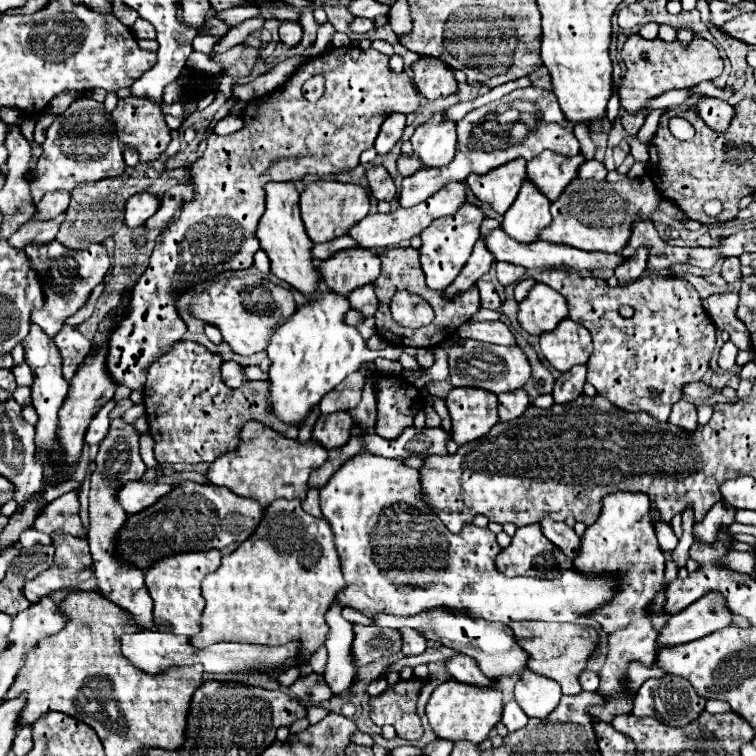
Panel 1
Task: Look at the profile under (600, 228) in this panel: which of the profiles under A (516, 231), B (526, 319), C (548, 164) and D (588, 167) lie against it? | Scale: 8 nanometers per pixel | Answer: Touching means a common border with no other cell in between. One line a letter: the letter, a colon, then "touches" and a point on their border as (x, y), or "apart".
A: touches (550, 223)
B: apart
C: touches (563, 190)
D: touches (590, 179)

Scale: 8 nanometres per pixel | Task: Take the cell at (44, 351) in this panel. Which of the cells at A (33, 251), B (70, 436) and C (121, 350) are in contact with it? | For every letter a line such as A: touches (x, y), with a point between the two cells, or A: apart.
A: touches (42, 330)
B: touches (58, 426)
C: apart

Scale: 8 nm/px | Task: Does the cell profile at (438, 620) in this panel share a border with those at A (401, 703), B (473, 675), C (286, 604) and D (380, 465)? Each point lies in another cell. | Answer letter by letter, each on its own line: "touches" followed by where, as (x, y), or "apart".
A: apart
B: touches (477, 665)
C: apart
D: touches (443, 607)

